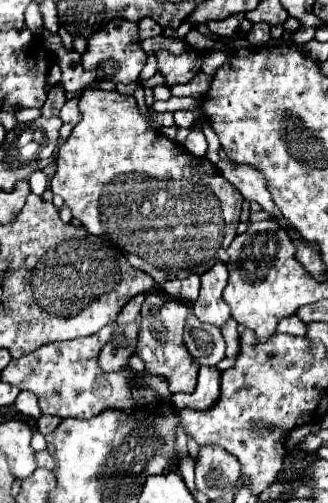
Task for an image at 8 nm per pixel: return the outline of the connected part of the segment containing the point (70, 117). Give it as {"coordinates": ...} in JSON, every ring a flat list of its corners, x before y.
{"coordinates":[[78,97,66,101,66,105,64,105,62,111,60,111,60,119,64,121,64,125,62,125,62,129,60,129,60,141,66,141,68,135,70,135,70,131,72,131,72,127,76,125,76,121,80,121]]}

